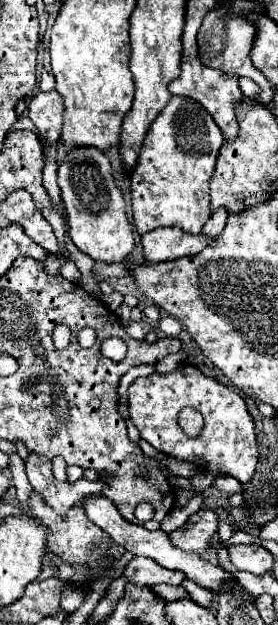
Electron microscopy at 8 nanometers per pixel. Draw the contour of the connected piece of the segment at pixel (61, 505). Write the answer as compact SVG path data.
M35 453L29 455L25 469L33 491L39 493L43 501L49 507L53 507L61 517L65 517L65 513L73 505L77 505L85 495L99 495L103 491L101 481L87 481L87 479L79 479L77 483L57 481L51 473L51 461Z

